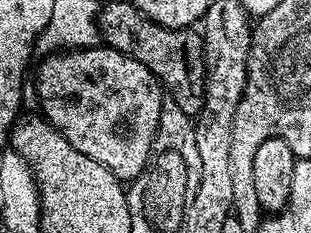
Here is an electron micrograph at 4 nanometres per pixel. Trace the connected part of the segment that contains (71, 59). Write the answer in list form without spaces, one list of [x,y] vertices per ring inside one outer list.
[[[107,46],[64,50],[59,54],[45,56],[39,62],[41,64],[40,69],[36,72],[36,96],[40,99],[41,109],[39,108],[39,111],[44,119],[50,121],[62,133],[66,138],[66,142],[70,142],[70,146],[74,146],[74,150],[86,154],[86,158],[94,158],[94,162],[102,162],[102,166],[106,166],[106,170],[110,170],[121,182],[131,182],[136,177],[141,176],[148,166],[148,159],[152,156],[152,143],[156,140],[160,110],[165,102],[165,97],[162,95],[162,85],[157,80],[156,75],[150,70],[146,70],[146,66],[142,66],[142,62],[138,62],[134,58],[130,58],[126,54]]]

